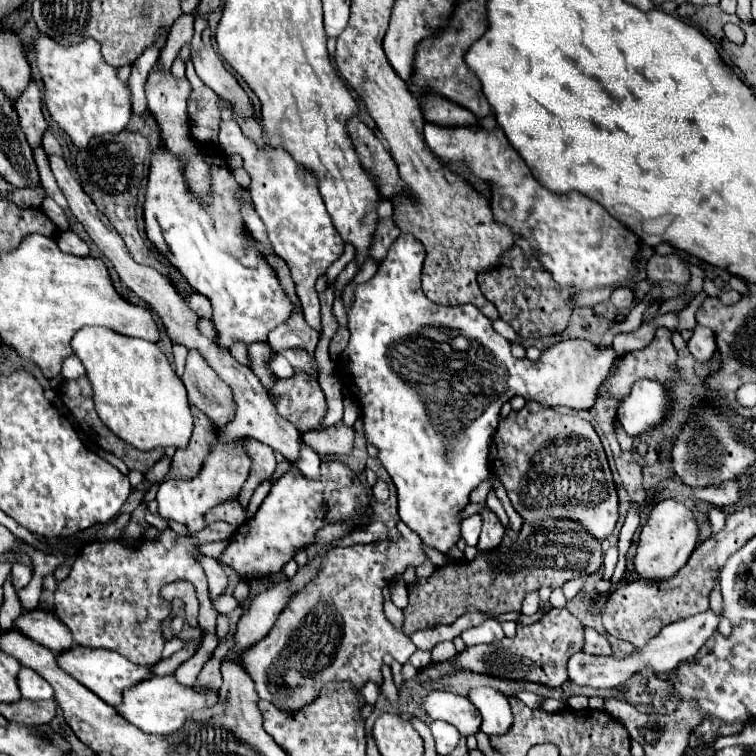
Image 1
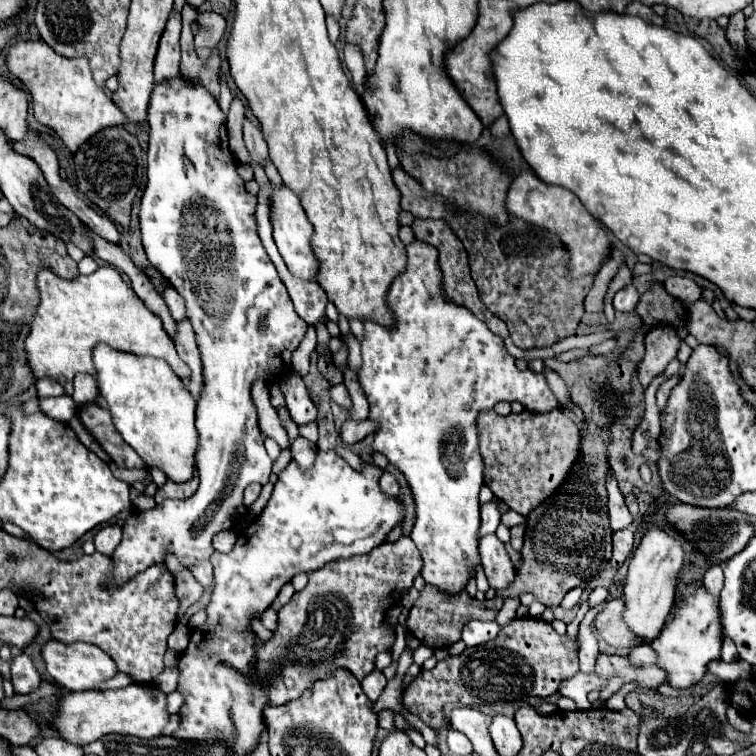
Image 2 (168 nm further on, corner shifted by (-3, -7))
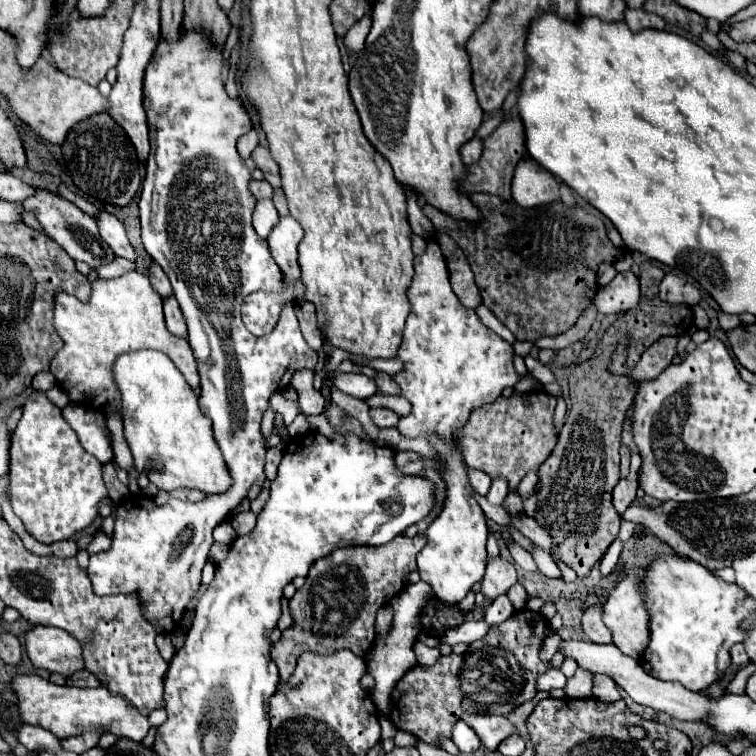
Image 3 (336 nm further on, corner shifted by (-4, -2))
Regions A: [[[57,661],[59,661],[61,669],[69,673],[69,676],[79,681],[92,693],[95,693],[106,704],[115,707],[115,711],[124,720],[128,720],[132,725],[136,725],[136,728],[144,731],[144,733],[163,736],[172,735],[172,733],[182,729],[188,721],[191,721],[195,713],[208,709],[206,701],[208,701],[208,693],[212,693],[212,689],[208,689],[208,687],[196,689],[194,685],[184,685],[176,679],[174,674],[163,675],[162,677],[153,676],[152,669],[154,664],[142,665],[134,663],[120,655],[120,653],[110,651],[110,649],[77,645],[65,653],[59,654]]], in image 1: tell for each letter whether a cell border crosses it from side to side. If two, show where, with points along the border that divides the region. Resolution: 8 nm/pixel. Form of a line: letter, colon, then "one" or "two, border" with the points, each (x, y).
A: two, border (153, 676), (144, 678), (137, 684), (130, 685), (123, 692), (121, 701), (115, 708)

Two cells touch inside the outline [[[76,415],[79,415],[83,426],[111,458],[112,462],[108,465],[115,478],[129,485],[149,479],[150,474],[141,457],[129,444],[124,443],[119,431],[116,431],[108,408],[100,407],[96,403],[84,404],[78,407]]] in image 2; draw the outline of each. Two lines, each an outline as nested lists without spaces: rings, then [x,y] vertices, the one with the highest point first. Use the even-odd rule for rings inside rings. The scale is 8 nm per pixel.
[[[96,403],[84,404],[78,407],[76,415],[79,415],[83,426],[94,436],[118,468],[146,469],[141,457],[129,444],[124,443],[119,431],[116,431],[108,408],[100,407]]]
[[[109,462],[108,465],[115,478],[118,478],[122,482],[126,482],[126,484],[129,485],[138,481],[147,481],[150,477],[148,469],[118,468],[114,462]]]

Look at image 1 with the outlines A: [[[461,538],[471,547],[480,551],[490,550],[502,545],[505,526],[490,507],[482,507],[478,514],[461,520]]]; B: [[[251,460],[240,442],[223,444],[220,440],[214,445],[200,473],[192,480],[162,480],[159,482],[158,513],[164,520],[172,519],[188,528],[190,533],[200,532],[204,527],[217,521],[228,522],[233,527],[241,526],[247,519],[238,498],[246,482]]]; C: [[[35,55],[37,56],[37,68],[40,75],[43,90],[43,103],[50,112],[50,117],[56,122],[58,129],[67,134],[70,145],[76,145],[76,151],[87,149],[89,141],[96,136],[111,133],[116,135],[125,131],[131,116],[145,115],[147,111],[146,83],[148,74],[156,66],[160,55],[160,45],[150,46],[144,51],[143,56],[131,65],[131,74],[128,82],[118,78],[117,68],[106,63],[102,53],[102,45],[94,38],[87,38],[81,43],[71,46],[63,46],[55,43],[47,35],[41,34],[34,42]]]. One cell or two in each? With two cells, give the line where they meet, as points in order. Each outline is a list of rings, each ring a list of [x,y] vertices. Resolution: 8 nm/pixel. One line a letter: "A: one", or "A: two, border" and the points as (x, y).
A: two, border (479, 514), (481, 524), (477, 546)
B: two, border (235, 496), (211, 507), (202, 516), (207, 524)
C: two, border (127, 82), (130, 98), (133, 113)

